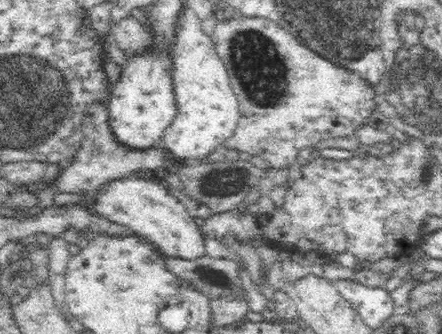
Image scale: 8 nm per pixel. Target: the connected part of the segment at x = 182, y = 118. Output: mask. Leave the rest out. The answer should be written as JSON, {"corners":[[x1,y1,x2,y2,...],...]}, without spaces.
{"corners":[[184,17,181,22,173,47,173,80,179,110,161,144,178,163,193,163,220,150,220,145,235,133,241,113,230,87,230,77,223,59,216,53,212,38,202,31,196,18]]}

